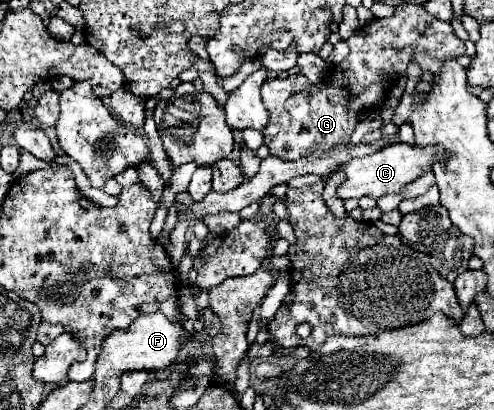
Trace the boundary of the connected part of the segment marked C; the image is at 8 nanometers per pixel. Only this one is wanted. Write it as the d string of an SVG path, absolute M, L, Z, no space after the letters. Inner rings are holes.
M390 144L370 156L364 158L352 158L350 162L342 164L346 170L346 180L338 186L338 198L348 200L348 198L362 198L362 196L372 196L380 198L386 194L400 194L400 190L414 182L418 176L424 172L432 170L432 164L436 160L448 158L448 152L444 148L420 148L420 146L410 146L410 144Z

